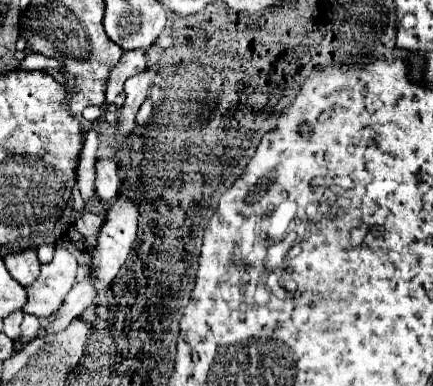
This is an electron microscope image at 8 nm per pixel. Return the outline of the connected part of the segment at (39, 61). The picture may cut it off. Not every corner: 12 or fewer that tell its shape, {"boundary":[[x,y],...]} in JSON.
{"boundary":[[38,53],[26,55],[18,63],[18,69],[26,71],[60,69],[64,65],[52,61],[50,57],[40,57]]}

